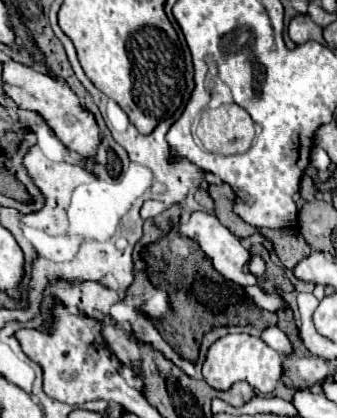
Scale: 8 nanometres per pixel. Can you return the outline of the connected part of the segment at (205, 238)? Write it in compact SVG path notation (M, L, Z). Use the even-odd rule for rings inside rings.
M201 210L189 214L187 220L181 222L179 234L183 234L183 236L195 240L195 242L199 244L199 248L203 250L203 254L213 262L215 270L221 272L227 280L231 280L231 282L235 282L235 284L239 284L239 286L257 285L257 277L249 272L249 268L247 268L247 262L249 262L249 258L251 258L249 250L239 244L239 238L233 236L233 234L215 218L215 214L201 212Z

